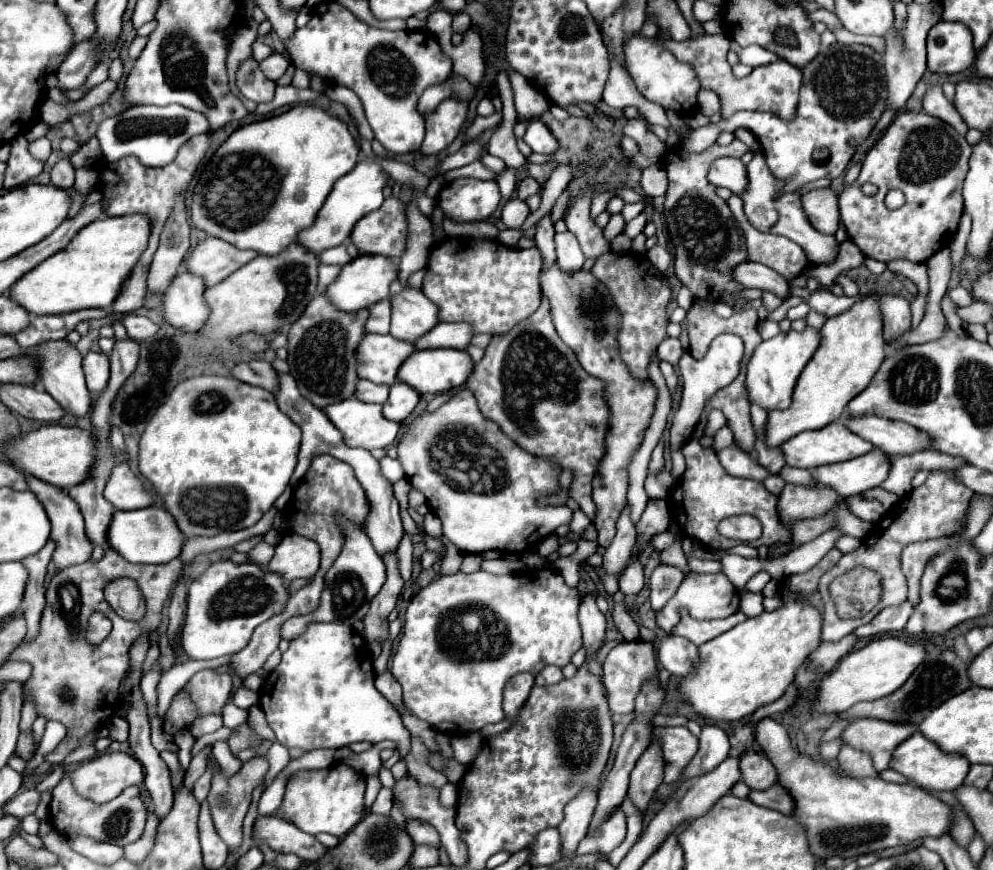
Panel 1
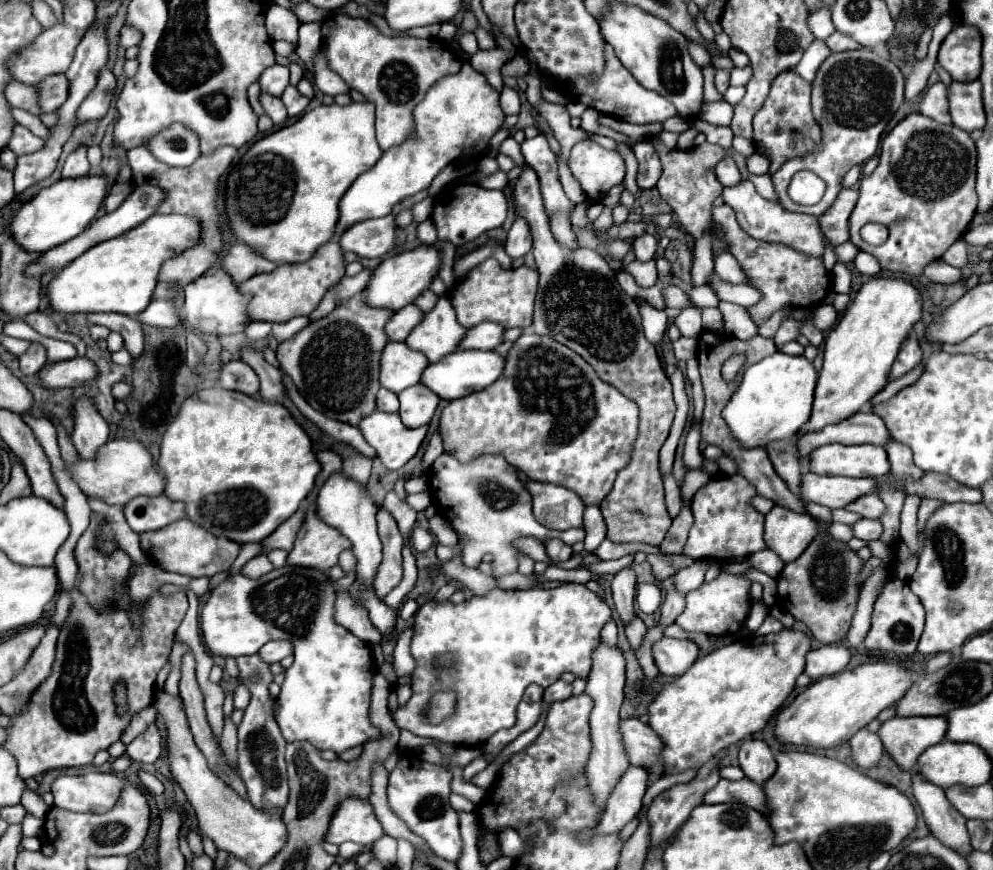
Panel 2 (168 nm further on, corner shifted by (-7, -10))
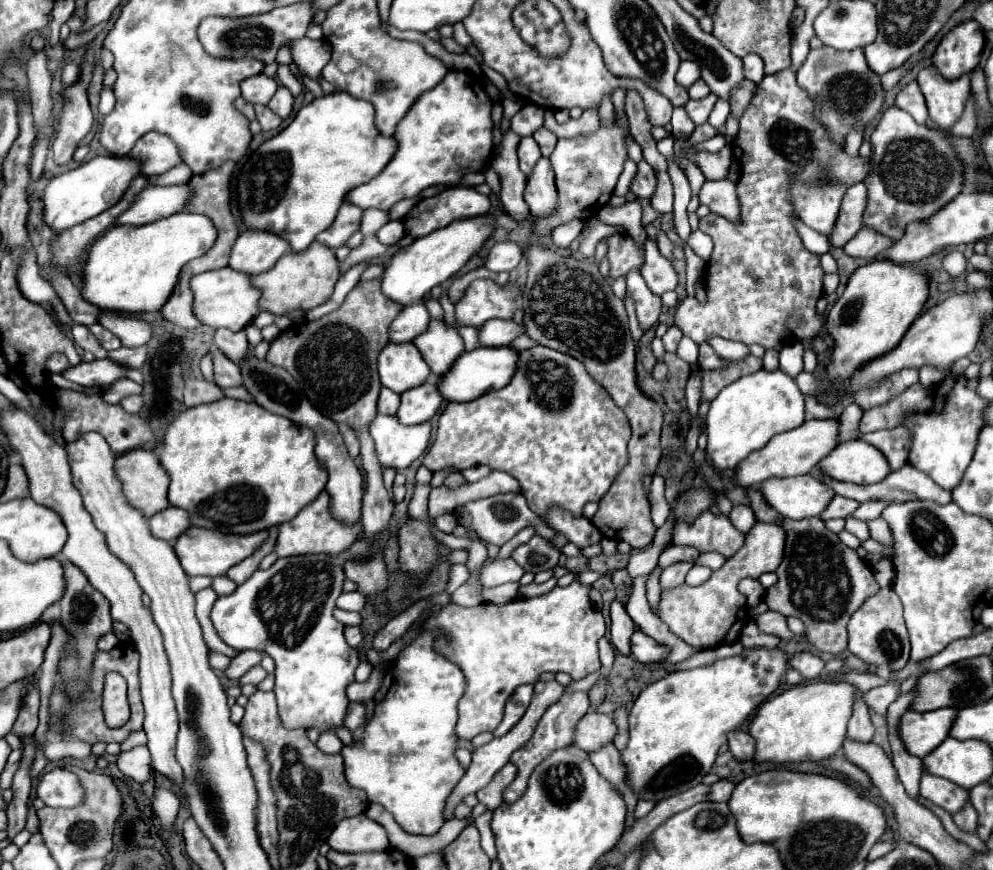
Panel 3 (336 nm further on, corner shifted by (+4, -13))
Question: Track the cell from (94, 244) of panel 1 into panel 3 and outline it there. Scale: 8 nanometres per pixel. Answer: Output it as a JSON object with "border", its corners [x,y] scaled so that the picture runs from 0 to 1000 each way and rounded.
{"border":[[[178,244],[146,260],[114,260],[100,271],[88,292],[82,322],[82,343],[102,356],[144,361],[160,356],[170,343],[180,310],[194,297],[204,294],[217,278],[219,264],[202,246]]]}

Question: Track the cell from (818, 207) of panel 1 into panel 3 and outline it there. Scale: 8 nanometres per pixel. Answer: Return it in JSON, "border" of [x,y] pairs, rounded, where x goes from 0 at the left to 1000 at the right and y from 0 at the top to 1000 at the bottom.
{"border":[[[865,209],[857,214],[849,225],[841,262],[835,269],[837,283],[851,283],[865,267],[869,239],[871,239],[871,214]]]}

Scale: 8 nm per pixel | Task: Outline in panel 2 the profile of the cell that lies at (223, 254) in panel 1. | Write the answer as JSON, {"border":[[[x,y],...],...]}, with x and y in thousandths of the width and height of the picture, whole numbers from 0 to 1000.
{"border":[[[238,279],[230,293],[224,300],[224,309],[230,311],[234,316],[234,321],[238,325],[248,323],[254,316],[260,314],[270,314],[274,309],[278,309],[278,302],[266,298],[262,291],[258,291],[252,282],[246,279]]]}

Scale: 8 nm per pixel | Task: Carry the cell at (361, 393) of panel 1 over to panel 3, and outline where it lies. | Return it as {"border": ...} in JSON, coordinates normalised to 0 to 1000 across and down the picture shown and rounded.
{"border":[[[384,446],[382,460],[380,460],[380,474],[382,476],[398,476],[402,469],[402,453],[398,453],[392,446]]]}

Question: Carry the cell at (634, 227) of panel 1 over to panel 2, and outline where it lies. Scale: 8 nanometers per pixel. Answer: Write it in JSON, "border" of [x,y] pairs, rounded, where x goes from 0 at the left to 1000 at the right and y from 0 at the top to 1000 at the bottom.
{"border":[[[649,268],[649,270],[645,270],[645,272],[638,275],[636,284],[638,284],[638,291],[640,291],[642,300],[655,300],[661,293],[663,275],[659,270],[655,270],[655,268]]]}

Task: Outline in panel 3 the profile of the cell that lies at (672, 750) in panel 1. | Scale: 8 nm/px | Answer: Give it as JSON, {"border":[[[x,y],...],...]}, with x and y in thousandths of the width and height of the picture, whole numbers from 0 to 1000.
{"border":[[[591,818],[591,823],[585,825],[579,841],[579,857],[589,864],[601,864],[609,855],[615,855],[621,846],[619,828],[611,821],[603,818]]]}

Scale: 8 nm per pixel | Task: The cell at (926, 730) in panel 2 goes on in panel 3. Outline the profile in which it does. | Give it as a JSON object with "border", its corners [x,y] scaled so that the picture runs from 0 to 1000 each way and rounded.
{"border":[[[952,814],[944,818],[911,818],[905,828],[905,848],[911,862],[917,869],[932,871],[940,864],[956,841],[956,832],[960,832],[962,814]]]}

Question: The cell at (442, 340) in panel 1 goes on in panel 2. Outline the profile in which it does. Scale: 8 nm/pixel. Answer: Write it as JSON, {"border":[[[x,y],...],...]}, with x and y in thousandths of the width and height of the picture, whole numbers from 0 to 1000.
{"border":[[[497,369],[493,371],[483,371],[475,378],[471,378],[467,392],[465,392],[465,401],[485,401],[485,403],[493,403],[499,401],[506,394],[508,387],[508,374],[499,374]]]}

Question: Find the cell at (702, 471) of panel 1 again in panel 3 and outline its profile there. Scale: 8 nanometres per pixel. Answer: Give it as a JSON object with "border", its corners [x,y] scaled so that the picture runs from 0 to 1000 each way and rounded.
{"border":[[[706,589],[696,602],[686,598],[678,609],[680,628],[696,628],[704,634],[724,634],[736,641],[748,625],[750,614],[744,611],[730,591]]]}

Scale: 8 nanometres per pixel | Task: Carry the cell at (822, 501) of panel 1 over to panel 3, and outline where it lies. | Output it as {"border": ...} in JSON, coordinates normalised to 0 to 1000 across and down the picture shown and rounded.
{"border":[[[762,600],[754,611],[748,630],[736,639],[724,655],[716,660],[712,669],[706,674],[692,674],[674,678],[666,683],[664,692],[664,710],[674,720],[678,729],[688,733],[692,740],[702,747],[720,745],[726,740],[738,740],[746,722],[754,715],[754,699],[750,685],[742,678],[746,664],[764,664],[768,657],[780,657],[789,644],[793,611],[784,602]]]}

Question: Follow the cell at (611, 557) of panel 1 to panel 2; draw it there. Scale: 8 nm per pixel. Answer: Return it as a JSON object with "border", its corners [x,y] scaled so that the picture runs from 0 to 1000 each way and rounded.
{"border":[[[634,652],[620,659],[620,663],[616,668],[616,684],[618,684],[618,695],[620,695],[620,702],[626,711],[626,716],[632,718],[640,709],[640,702],[638,702],[640,659]]]}

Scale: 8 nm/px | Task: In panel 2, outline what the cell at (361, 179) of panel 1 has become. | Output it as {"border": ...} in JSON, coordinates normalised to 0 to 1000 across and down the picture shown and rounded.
{"border":[[[467,72],[463,84],[449,86],[439,93],[429,107],[427,116],[417,125],[417,155],[405,167],[387,174],[383,185],[365,199],[342,231],[340,268],[354,256],[387,249],[407,226],[419,224],[433,215],[435,206],[453,187],[491,169],[495,155],[506,146],[510,132],[502,118],[502,105],[489,93],[489,89]]]}

